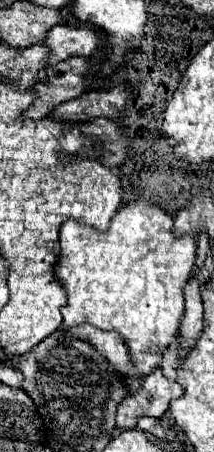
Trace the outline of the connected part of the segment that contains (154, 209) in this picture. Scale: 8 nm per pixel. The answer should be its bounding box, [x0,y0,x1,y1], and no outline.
[56,199,196,375]

